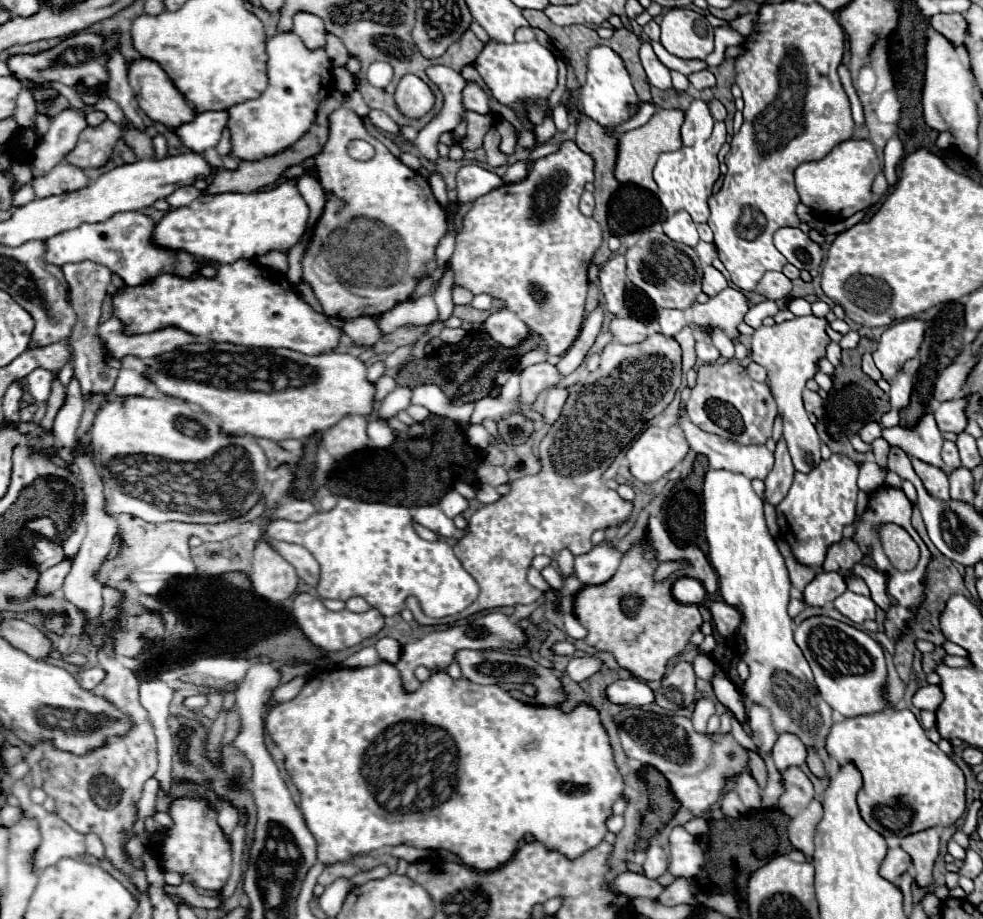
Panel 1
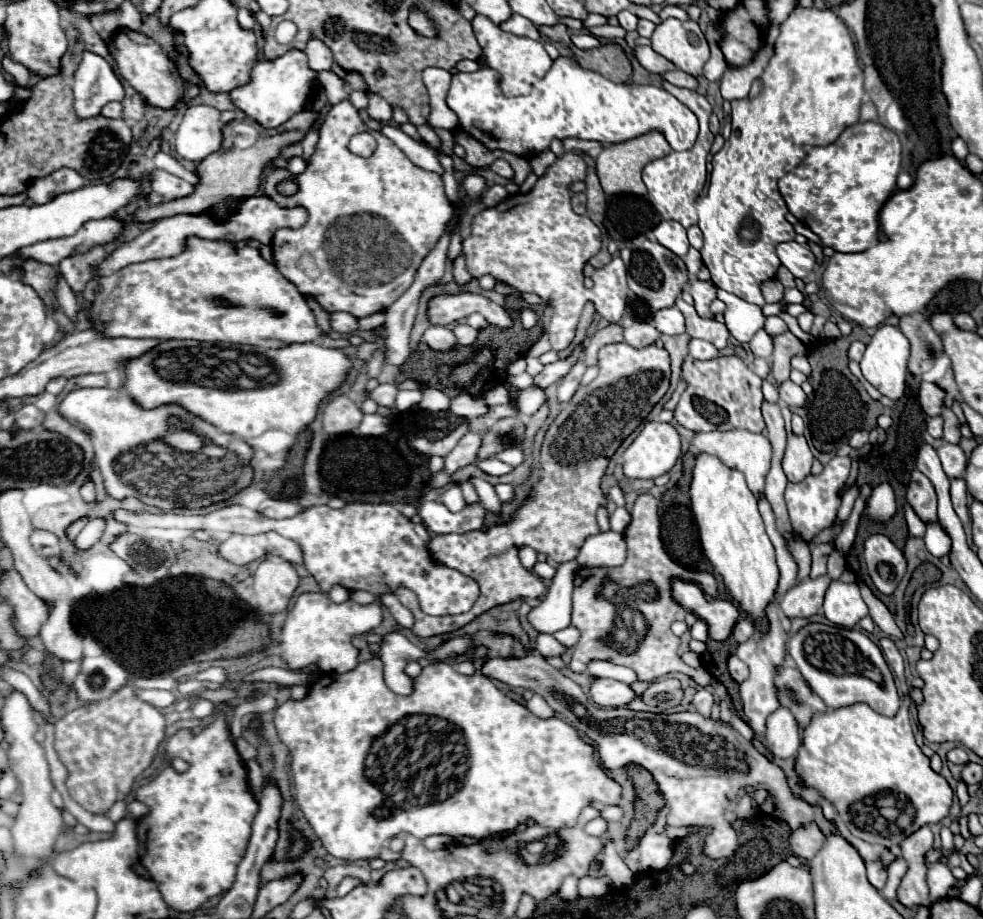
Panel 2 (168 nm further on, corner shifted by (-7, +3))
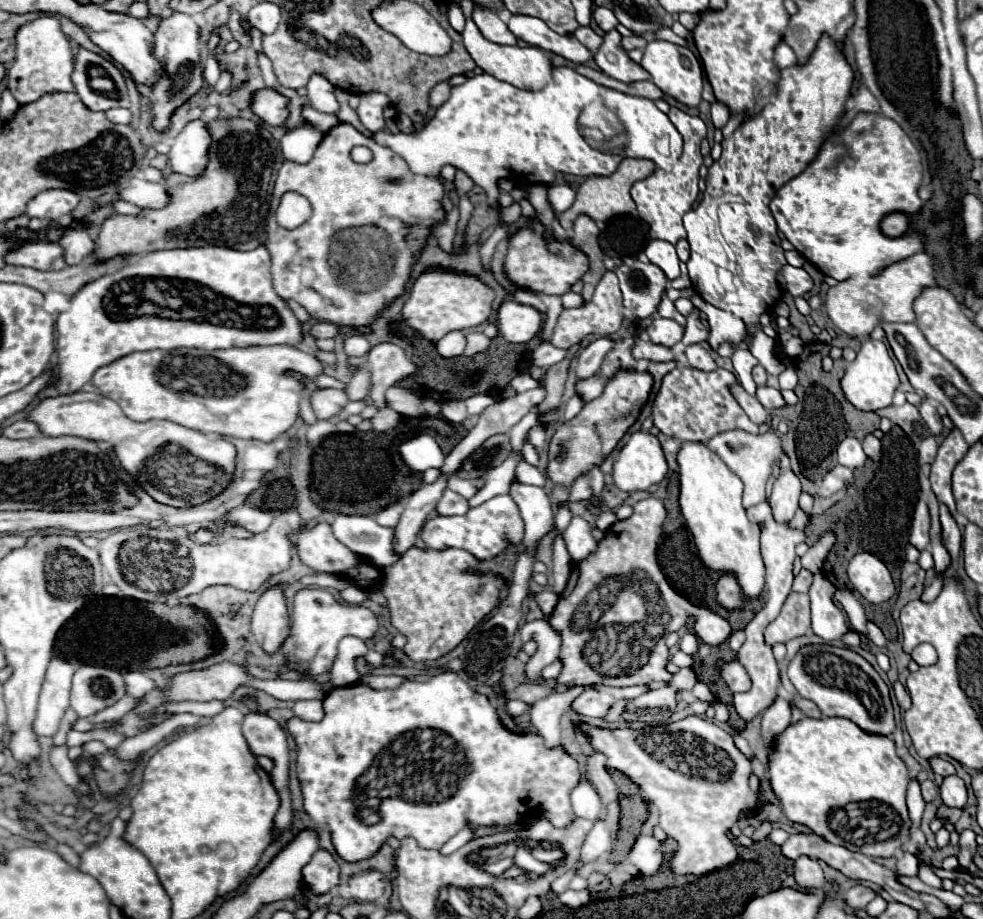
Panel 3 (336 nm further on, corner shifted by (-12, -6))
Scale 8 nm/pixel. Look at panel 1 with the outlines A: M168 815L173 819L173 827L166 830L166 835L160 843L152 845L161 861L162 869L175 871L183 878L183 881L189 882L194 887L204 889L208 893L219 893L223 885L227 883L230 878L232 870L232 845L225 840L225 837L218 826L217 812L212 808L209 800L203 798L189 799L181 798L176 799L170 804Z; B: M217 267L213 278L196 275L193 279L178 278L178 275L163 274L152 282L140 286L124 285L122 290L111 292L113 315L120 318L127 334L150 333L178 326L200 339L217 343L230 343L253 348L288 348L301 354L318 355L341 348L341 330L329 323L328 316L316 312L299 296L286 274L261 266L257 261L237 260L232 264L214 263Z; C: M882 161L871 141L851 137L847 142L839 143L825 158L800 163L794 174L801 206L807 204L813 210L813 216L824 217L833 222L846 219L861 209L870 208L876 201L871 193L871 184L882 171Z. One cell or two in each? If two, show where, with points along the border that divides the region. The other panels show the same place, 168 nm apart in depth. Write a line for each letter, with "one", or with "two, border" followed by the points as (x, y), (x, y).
A: one
B: one
C: one

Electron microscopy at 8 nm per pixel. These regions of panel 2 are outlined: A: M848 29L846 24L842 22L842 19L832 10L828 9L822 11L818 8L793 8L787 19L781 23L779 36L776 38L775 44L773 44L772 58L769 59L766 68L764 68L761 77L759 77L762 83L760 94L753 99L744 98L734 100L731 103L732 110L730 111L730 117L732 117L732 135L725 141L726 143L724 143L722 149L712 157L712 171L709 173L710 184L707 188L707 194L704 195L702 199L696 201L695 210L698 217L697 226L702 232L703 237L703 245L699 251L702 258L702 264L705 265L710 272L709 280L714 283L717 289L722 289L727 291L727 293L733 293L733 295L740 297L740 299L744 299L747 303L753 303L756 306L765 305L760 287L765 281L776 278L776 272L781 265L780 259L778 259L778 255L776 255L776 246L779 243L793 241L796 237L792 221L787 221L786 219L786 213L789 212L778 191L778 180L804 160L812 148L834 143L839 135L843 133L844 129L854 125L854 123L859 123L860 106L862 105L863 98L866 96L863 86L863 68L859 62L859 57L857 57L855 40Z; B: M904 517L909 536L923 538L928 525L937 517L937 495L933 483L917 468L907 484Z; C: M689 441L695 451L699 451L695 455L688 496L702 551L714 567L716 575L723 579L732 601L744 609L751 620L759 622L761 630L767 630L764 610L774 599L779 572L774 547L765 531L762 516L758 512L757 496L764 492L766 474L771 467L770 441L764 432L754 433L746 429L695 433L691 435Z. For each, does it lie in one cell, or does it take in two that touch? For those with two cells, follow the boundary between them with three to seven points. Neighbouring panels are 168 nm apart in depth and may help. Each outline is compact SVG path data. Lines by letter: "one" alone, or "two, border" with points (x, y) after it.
A: one
B: two, border (906, 504), (916, 515), (926, 526)
C: two, border (699, 452), (715, 454), (728, 466), (739, 470), (744, 476), (749, 490), (756, 496)

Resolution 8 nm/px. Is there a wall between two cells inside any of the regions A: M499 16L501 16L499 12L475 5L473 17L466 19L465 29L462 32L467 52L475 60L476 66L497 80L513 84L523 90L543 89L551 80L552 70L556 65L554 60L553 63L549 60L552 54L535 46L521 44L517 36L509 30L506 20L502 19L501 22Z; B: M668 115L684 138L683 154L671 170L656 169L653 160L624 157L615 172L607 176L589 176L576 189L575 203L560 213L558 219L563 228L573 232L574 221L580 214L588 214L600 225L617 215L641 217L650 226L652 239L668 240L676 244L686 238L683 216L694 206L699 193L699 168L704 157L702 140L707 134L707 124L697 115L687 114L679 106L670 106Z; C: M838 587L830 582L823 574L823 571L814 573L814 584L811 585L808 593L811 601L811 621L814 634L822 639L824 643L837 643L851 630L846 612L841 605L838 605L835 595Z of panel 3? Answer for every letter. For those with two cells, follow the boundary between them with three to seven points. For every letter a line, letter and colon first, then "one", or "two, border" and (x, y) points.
A: two, border (472, 18), (478, 29), (488, 39), (496, 43), (520, 44)
B: two, border (655, 168), (630, 188), (630, 195), (636, 205), (638, 216)
C: one

